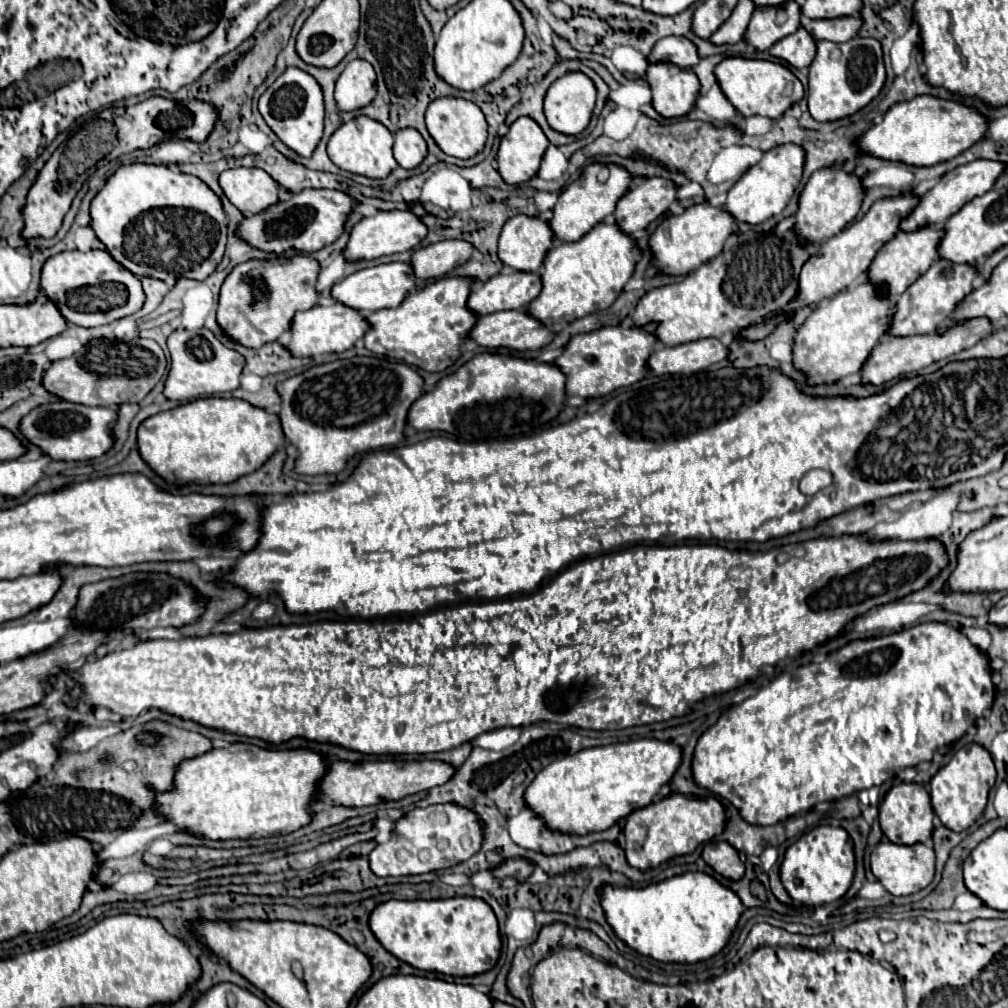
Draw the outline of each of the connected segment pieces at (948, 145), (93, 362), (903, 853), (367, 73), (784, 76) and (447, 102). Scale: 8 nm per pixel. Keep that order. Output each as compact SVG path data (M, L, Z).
M921 95L913 101L901 101L893 105L879 125L873 125L861 139L859 147L875 157L889 161L903 161L915 167L929 167L941 161L949 161L971 145L981 141L989 129L989 119L975 107L969 107L955 99L941 99L933 95Z
M153 339L109 341L101 345L85 345L79 353L67 359L53 361L43 375L43 385L49 393L91 407L117 407L123 403L139 403L165 375L167 359L163 349Z
M881 839L879 845L871 853L871 871L891 895L911 895L911 893L921 891L933 881L935 853L925 843L895 845L889 839Z
M353 59L335 85L335 101L341 111L365 107L375 97L375 71L365 59Z
M727 57L715 67L715 77L727 99L743 117L765 115L777 119L785 113L785 109L789 109L793 103L797 103L803 97L801 81L791 73L791 69L775 61Z
M437 97L437 101L431 101L425 113L425 123L435 139L435 143L445 151L447 155L459 157L459 159L469 159L483 151L485 141L487 141L487 121L481 109L467 99L461 97Z

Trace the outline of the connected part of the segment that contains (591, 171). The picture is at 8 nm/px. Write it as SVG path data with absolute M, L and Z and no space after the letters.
M589 163L587 167L583 167L579 179L573 181L569 185L569 189L567 187L563 189L563 193L559 195L559 199L553 207L553 219L549 221L557 239L577 241L585 233L589 233L589 229L593 229L597 223L601 223L605 217L615 213L617 201L629 191L629 183L635 177L627 169L621 169L621 165L611 163L607 167L609 167L609 175L605 181L599 179L601 177L601 163Z

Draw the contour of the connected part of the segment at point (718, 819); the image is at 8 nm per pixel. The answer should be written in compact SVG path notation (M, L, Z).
M671 793L661 801L655 801L647 807L635 809L627 817L625 833L625 853L627 861L637 869L651 869L663 863L665 859L693 853L699 843L721 835L725 829L725 809L715 797L697 799L685 797L683 793Z

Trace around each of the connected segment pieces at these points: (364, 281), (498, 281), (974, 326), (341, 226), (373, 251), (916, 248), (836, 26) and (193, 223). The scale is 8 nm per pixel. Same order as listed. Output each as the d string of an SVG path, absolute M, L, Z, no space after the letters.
M393 261L393 263L383 263L375 267L367 267L361 271L351 273L337 285L333 285L331 295L341 301L343 305L349 305L359 311L377 311L383 307L397 307L401 301L415 289L415 273L411 263L403 261Z
M503 271L477 285L467 305L479 315L489 315L503 309L525 309L525 305L529 305L537 293L541 293L539 273Z
M973 317L973 319L965 319L959 323L953 323L945 333L933 333L933 335L913 335L913 337L883 337L879 341L879 345L875 345L875 349L871 351L865 367L863 367L863 383L873 383L873 385L881 385L885 381L891 381L893 377L905 375L905 373L915 373L927 365L931 365L933 361L945 359L949 355L955 355L963 349L973 347L977 341L989 337L995 333L995 325L985 319L985 317Z
M305 189L289 199L287 191L281 191L277 205L257 215L249 215L241 223L239 237L243 237L253 247L275 255L281 255L287 249L315 253L339 239L339 235L345 231L347 217L353 213L355 205L357 201L351 195L335 189Z
M411 209L379 211L373 217L361 219L353 227L351 239L349 239L347 249L345 249L345 257L347 257L347 261L359 261L359 259L377 259L381 255L393 255L393 253L409 251L409 249L417 247L425 239L425 235L427 235L427 225Z
M925 225L925 227L909 231L909 233L897 231L897 235L889 243L885 243L883 249L877 253L877 257L873 259L873 263L869 267L869 279L873 283L885 283L887 281L891 295L899 297L937 259L937 245L941 245L941 237L945 237L943 225L939 225L939 227Z
M849 15L849 17L837 17L837 19L809 19L809 17L801 17L801 25L819 41L819 39L827 39L833 43L841 43L841 41L849 41L853 39L861 25L863 19L859 15Z
M135 163L119 167L91 201L91 227L107 251L137 277L155 277L173 285L177 279L205 279L223 259L227 245L227 217L221 199L199 177L173 173L165 165Z

